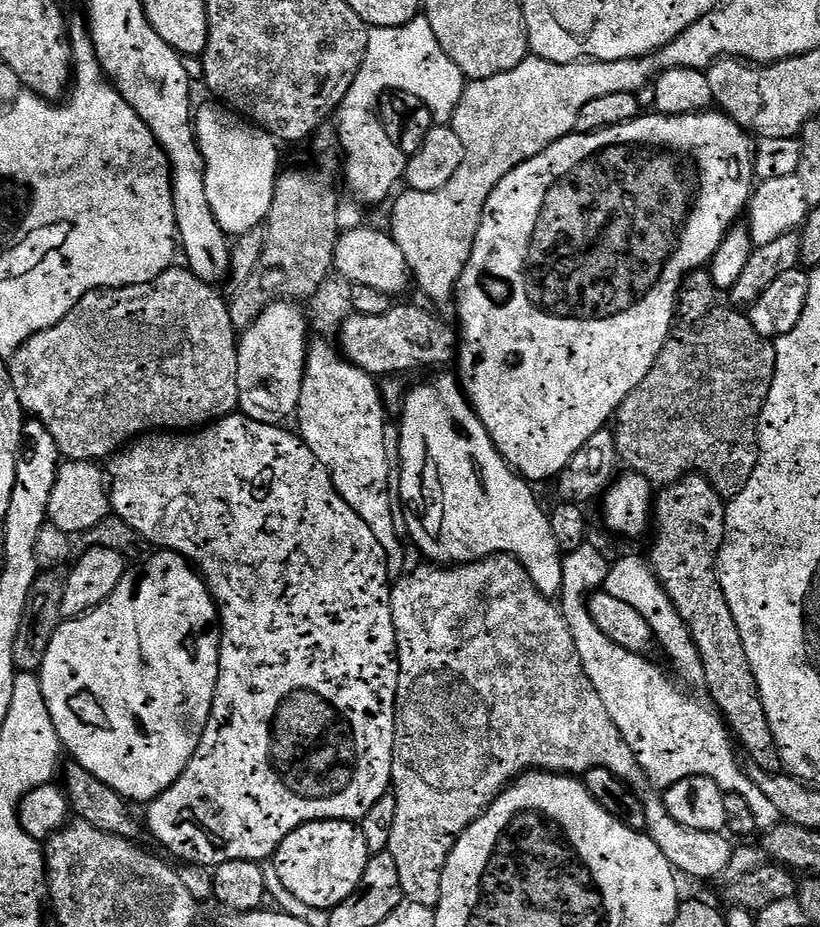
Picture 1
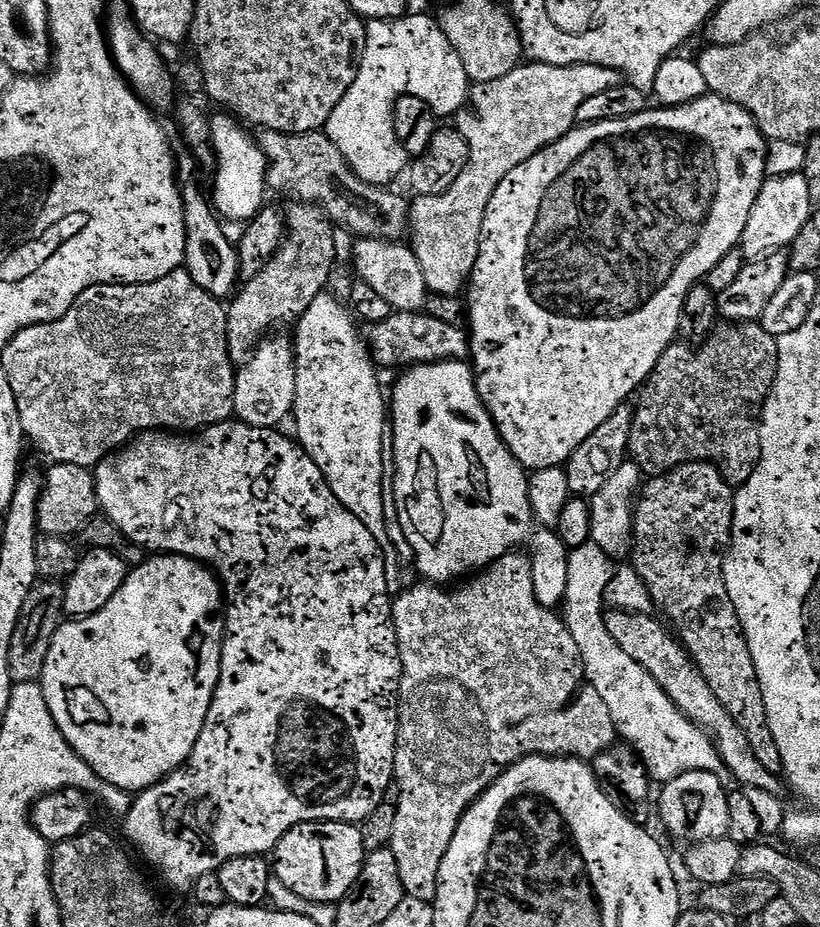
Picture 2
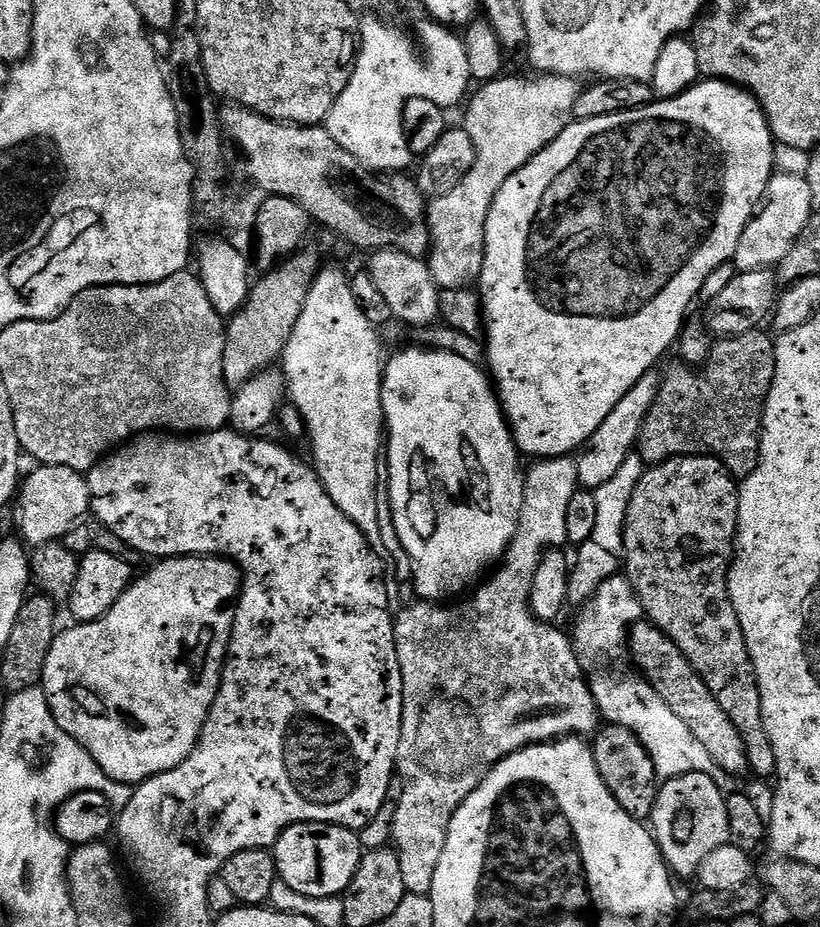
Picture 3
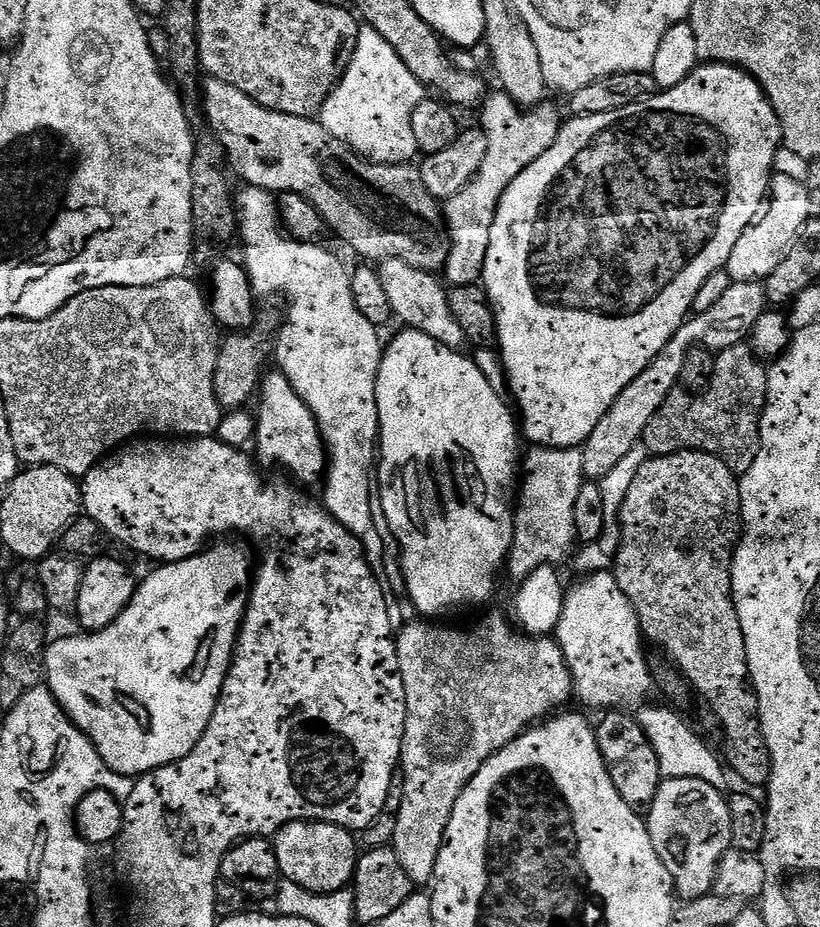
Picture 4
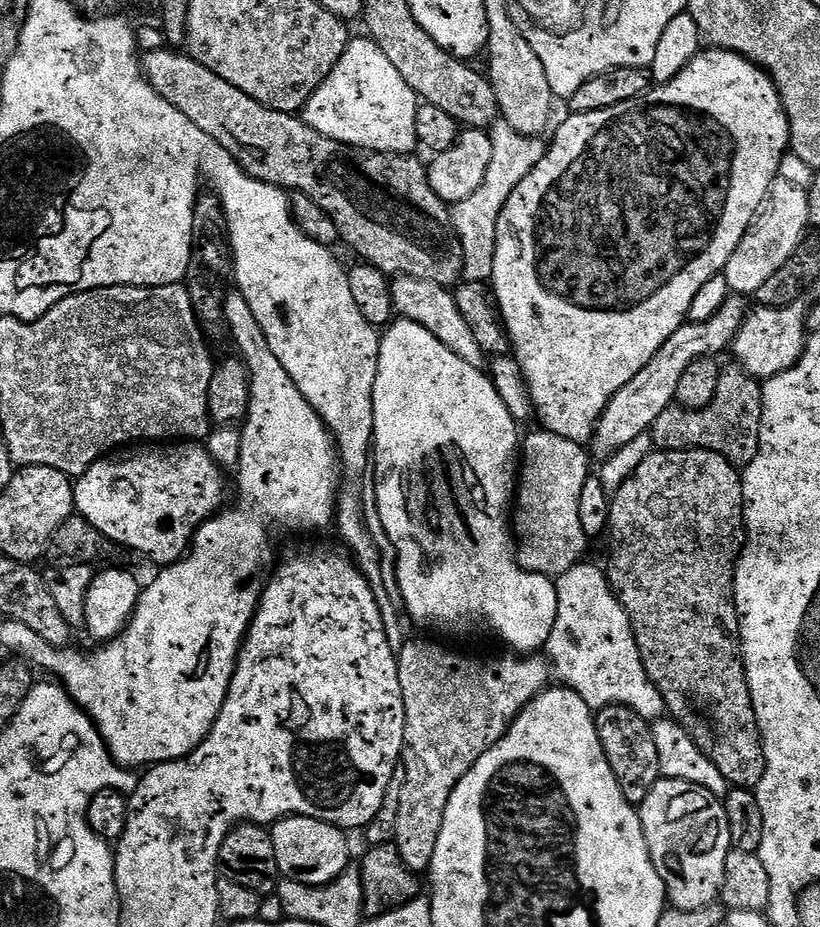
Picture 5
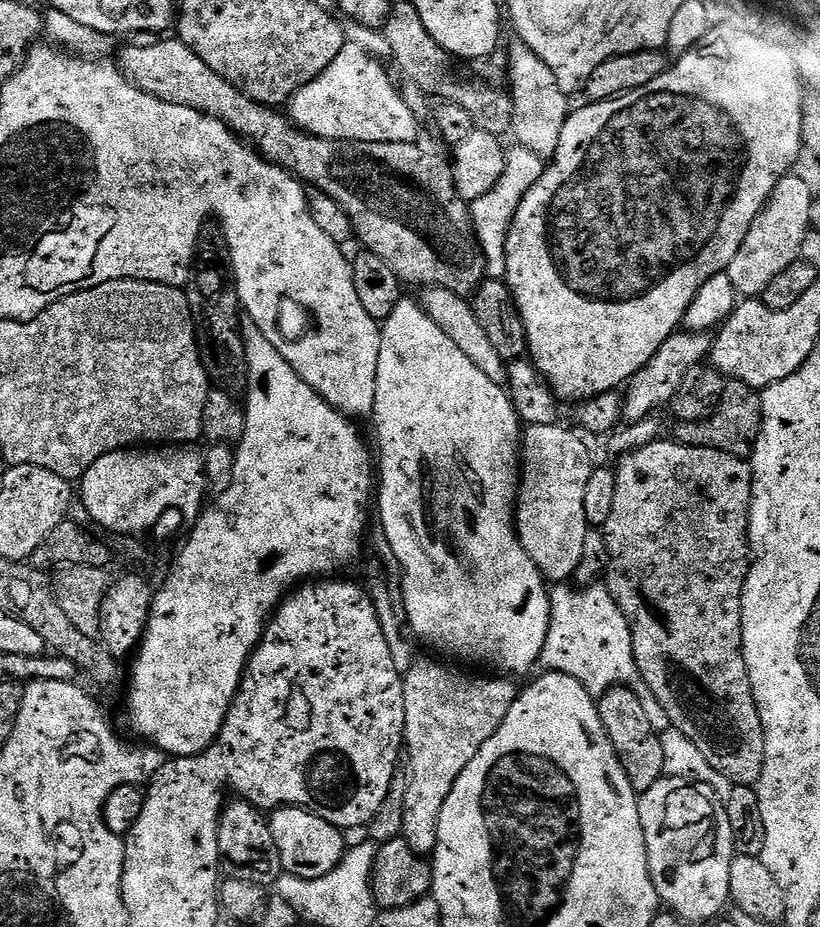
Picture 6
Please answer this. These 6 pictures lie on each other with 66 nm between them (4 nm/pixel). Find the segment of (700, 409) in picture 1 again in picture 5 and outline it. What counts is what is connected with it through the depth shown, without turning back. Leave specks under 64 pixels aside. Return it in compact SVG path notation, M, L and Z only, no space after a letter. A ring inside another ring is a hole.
M739 366L725 367L718 378L718 394L714 394L714 402L702 410L690 410L673 406L662 410L658 422L652 427L652 443L662 452L687 452L690 448L701 448L707 452L722 454L730 463L743 470L758 454L760 445L760 423L762 422L762 402L764 401L764 389L761 381L751 376L748 371Z

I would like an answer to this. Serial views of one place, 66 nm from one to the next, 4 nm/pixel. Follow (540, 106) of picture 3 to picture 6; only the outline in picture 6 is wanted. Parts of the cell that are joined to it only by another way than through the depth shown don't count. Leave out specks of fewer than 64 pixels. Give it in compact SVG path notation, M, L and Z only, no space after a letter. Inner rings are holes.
M519 146L507 149L504 157L504 173L498 182L494 182L494 190L490 194L482 194L482 198L471 201L470 217L472 231L476 234L478 250L484 256L484 271L489 280L504 280L506 277L506 238L512 225L514 214L522 202L522 198L538 182L544 172L545 161L540 156Z

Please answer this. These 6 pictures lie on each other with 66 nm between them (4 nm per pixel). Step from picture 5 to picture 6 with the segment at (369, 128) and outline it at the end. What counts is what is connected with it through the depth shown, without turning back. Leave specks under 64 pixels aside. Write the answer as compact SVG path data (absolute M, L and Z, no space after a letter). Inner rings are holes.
M345 43L338 58L334 58L314 82L292 95L292 123L309 135L326 140L413 143L417 139L417 117L409 110L401 89L392 85L387 70L380 64L383 63L379 59L369 56L358 46Z

